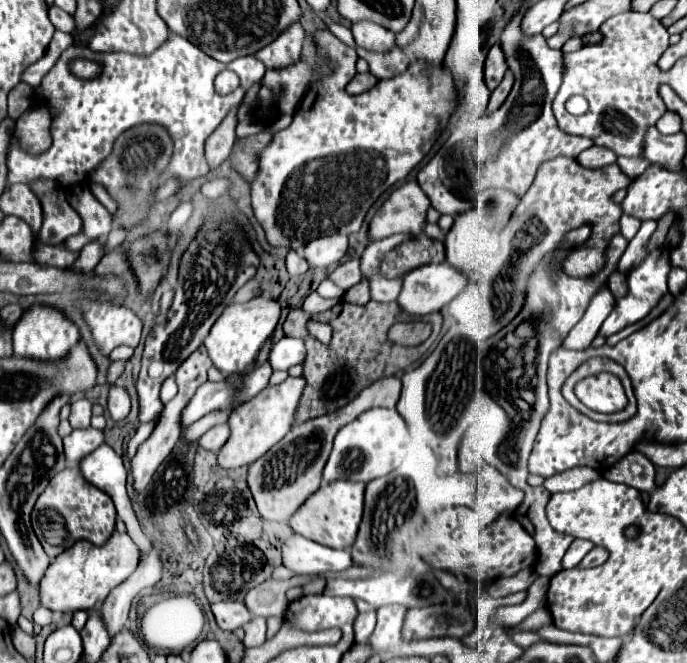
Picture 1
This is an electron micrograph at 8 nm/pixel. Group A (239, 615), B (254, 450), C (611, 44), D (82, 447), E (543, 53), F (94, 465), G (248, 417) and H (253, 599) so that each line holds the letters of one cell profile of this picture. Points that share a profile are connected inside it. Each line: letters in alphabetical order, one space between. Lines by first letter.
A
B G
C
D
E
F
H

